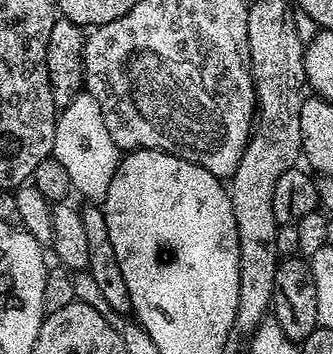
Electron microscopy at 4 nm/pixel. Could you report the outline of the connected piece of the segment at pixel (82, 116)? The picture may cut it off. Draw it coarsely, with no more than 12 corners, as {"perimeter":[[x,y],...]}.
{"perimeter":[[99,102],[60,109],[52,156],[76,195],[105,201],[119,150]]}

